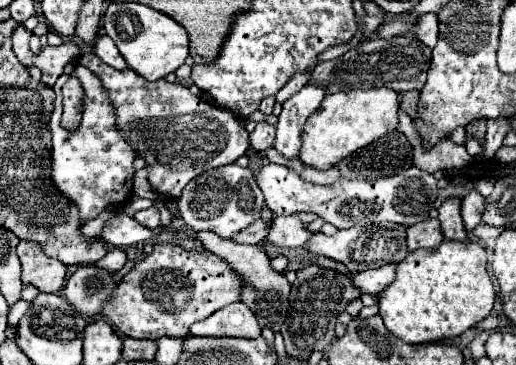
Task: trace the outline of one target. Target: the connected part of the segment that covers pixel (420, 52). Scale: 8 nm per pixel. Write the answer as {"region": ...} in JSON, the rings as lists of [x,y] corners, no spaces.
{"region":[[[403,35],[403,37],[393,37],[393,39],[389,39],[389,41],[385,41],[385,39],[377,39],[377,41],[369,41],[369,43],[359,43],[357,47],[353,47],[351,51],[347,51],[345,55],[341,55],[341,57],[337,57],[337,59],[331,59],[331,61],[321,61],[315,69],[313,69],[313,73],[311,73],[311,77],[309,77],[309,83],[311,83],[311,79],[323,79],[323,83],[327,83],[327,95],[329,93],[335,93],[335,91],[343,91],[343,89],[355,89],[355,87],[383,87],[383,85],[387,85],[387,87],[391,87],[391,89],[395,89],[395,91],[407,91],[407,89],[417,89],[417,91],[421,91],[421,87],[425,85],[425,77],[427,77],[427,71],[429,71],[429,63],[431,63],[431,49],[427,47],[427,45],[423,45],[417,37],[413,37],[413,35]]]}

